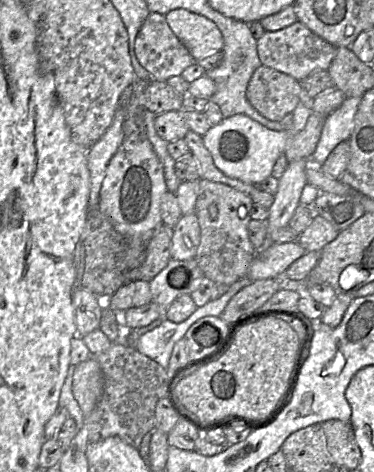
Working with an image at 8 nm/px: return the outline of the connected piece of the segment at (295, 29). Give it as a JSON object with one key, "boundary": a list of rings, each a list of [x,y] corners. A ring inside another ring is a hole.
{"boundary":[[[296,21],[278,31],[265,30],[264,35],[257,41],[257,49],[262,65],[302,81],[316,70],[328,70],[338,47],[322,39],[302,22]]]}

